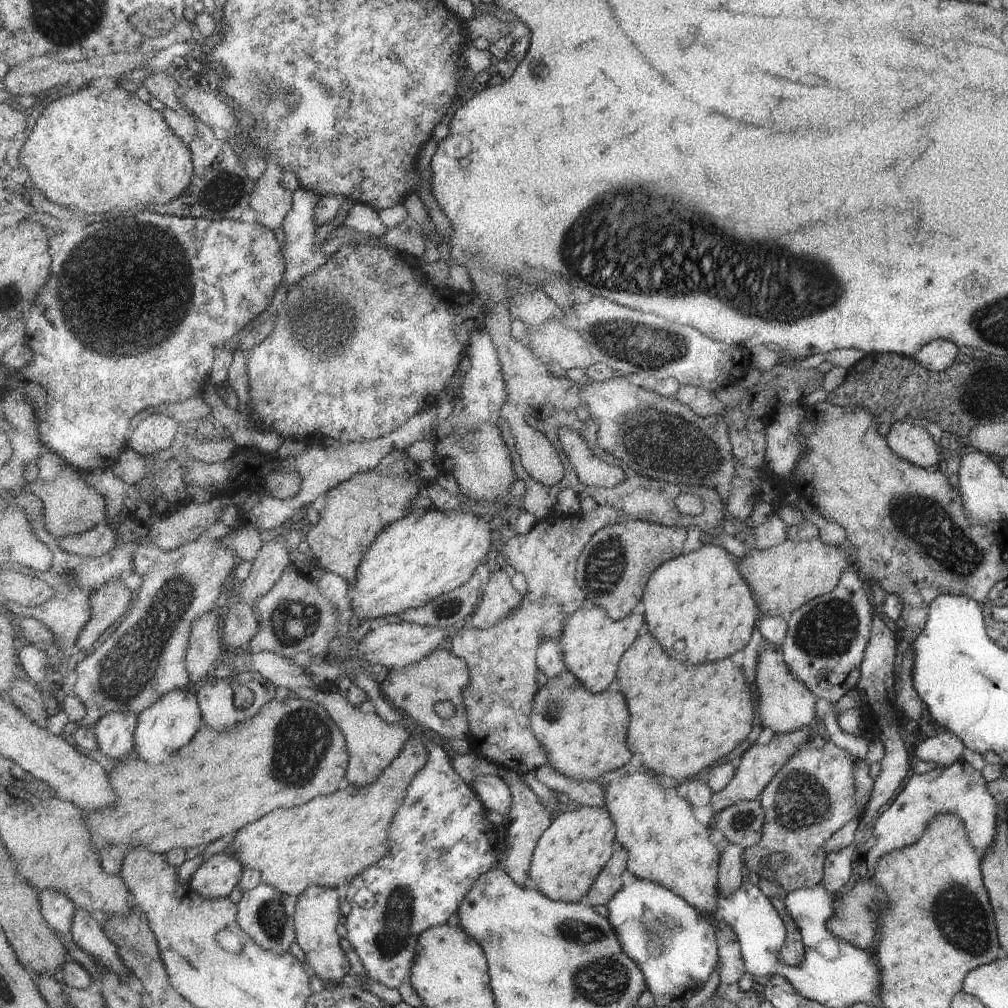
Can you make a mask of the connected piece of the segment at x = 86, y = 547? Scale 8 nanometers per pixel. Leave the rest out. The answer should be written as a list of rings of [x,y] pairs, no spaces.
[[[102,523],[90,532],[61,539],[61,547],[83,557],[106,556],[116,548],[118,540],[120,536],[114,526]]]

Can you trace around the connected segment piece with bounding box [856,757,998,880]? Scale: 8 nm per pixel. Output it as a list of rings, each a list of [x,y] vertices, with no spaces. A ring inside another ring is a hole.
[[[967,757],[944,768],[936,767],[923,774],[913,773],[894,802],[878,816],[875,828],[870,829],[872,837],[857,846],[858,874],[863,880],[871,879],[876,870],[876,862],[884,854],[916,844],[922,838],[928,822],[938,814],[958,816],[963,822],[968,842],[982,855],[996,836],[998,822],[998,802],[988,792],[986,783],[981,771],[974,769]]]

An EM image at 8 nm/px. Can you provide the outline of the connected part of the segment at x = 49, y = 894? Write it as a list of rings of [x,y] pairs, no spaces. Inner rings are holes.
[[[46,888],[41,892],[42,910],[46,920],[59,934],[73,934],[74,918],[77,916],[77,905],[66,892]]]

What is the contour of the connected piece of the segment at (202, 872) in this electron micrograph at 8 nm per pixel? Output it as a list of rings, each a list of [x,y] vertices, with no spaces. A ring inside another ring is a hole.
[[[224,850],[204,862],[191,883],[200,896],[222,900],[239,887],[244,871],[244,864]]]

